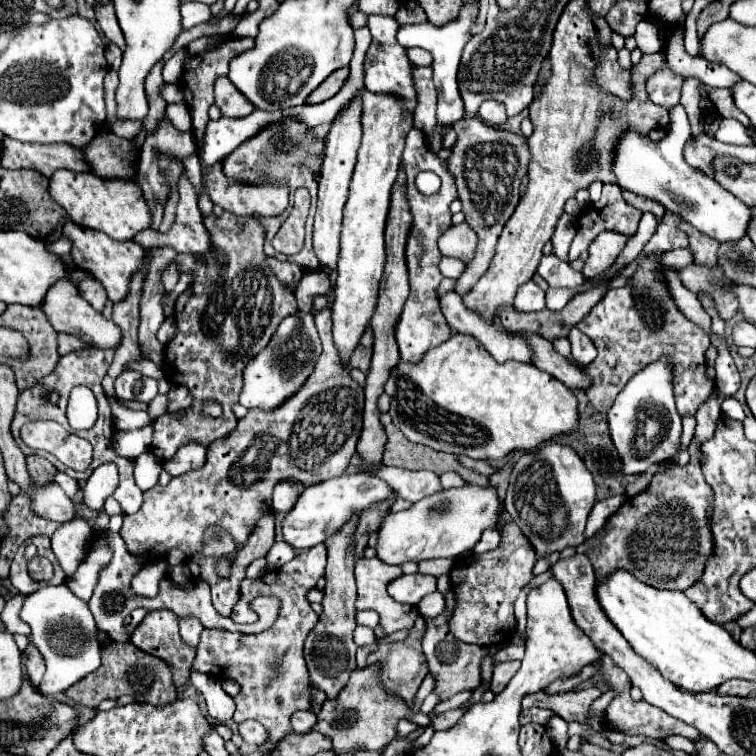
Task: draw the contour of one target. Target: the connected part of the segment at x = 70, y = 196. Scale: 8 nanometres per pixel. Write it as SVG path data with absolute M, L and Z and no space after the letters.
M57 170L49 178L49 194L67 210L75 224L101 230L115 240L131 240L137 232L149 228L151 224L151 214L143 200L143 192L133 180L99 178L91 172Z

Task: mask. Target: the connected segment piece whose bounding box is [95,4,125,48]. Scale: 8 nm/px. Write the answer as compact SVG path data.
M105 4L105 6L99 6L95 8L95 16L97 16L97 22L103 30L103 34L115 42L117 46L125 48L125 40L123 40L123 32L118 24L117 16L115 16L115 10L113 10L113 4Z

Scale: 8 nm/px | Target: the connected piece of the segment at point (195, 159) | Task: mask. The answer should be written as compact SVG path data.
M189 156L183 160L183 166L193 182L193 186L201 186L201 162L199 162L199 156Z

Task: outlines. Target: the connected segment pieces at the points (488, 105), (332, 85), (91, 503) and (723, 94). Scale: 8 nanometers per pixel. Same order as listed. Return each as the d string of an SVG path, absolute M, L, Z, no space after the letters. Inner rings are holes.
M487 100L479 106L479 116L483 122L487 124L493 124L493 126L499 126L507 120L507 114L505 114L505 106L495 102L495 100Z
M349 68L335 70L333 74L329 74L329 78L325 78L325 82L317 90L313 90L313 94L309 94L307 102L317 104L317 102L325 102L325 100L333 98L333 94L337 94L337 90L341 90L341 86L345 84L347 76L349 76Z
M101 464L87 480L87 486L83 490L85 504L91 510L101 510L105 498L113 494L117 482L119 482L117 466L115 464Z
M701 84L701 86L699 86L699 92L702 97L709 97L711 102L715 104L717 110L725 110L725 116L727 116L727 118L735 118L735 120L739 120L741 124L749 126L749 118L745 118L745 116L737 110L737 106L733 104L731 89L712 88L705 84Z

